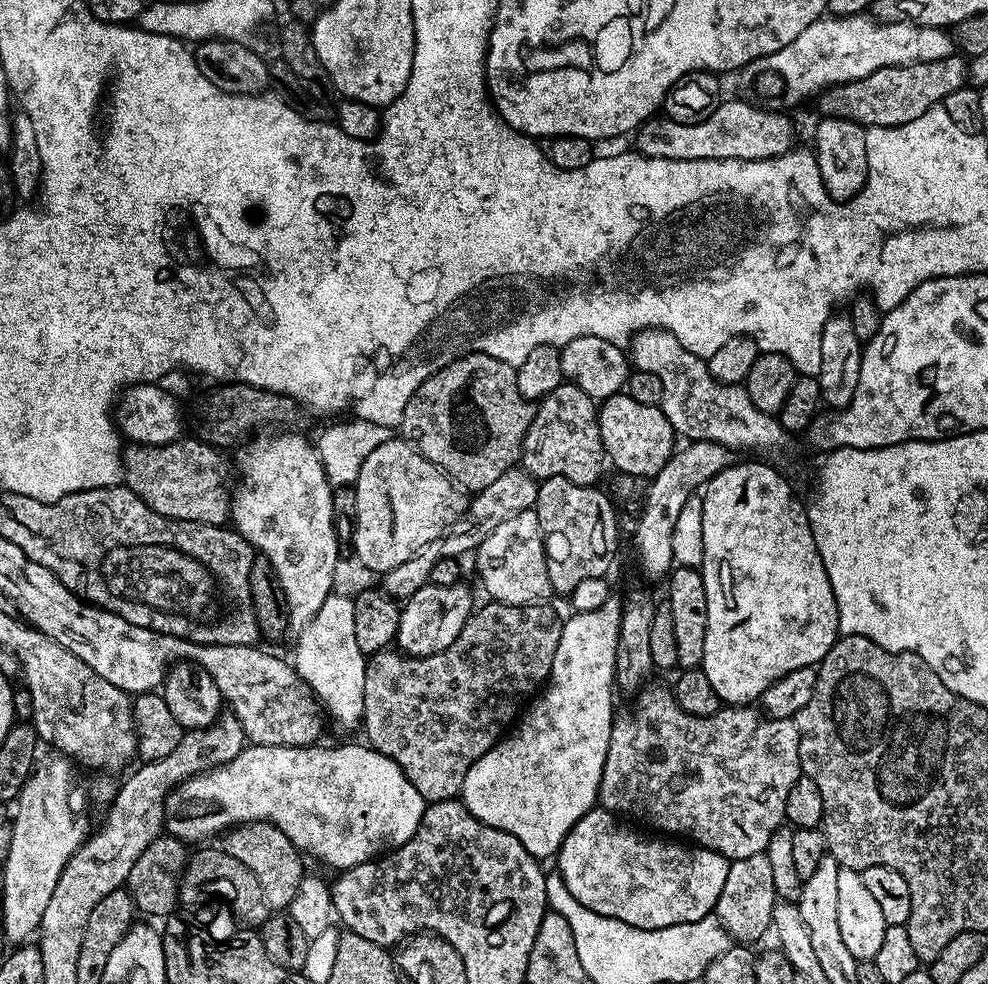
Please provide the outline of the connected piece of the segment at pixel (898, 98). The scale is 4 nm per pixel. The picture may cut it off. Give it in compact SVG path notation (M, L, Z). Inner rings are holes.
M953 54L938 58L938 62L874 70L874 74L866 74L866 78L824 89L818 103L828 118L852 120L873 128L902 126L906 122L914 122L914 118L922 118L922 114L944 101L946 94L954 94L954 90L965 87L969 83L968 65L969 61L963 55Z

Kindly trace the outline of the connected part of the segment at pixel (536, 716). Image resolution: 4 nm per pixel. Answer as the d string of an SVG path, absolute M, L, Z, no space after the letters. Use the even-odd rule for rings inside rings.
M610 598L602 602L598 610L572 612L569 620L563 621L562 638L558 638L552 675L543 689L544 697L519 717L515 725L516 732L509 731L495 748L482 754L482 758L470 766L464 785L460 787L462 803L468 807L470 814L474 814L474 818L514 835L527 852L539 860L556 855L561 842L577 824L578 818L598 804L602 770L614 719L612 692L616 683L620 605L619 599Z

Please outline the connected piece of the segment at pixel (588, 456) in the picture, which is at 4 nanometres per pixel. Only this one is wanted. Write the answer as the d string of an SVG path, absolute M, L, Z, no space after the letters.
M559 384L549 396L539 401L520 443L519 463L537 481L561 476L575 484L595 485L596 479L606 469L597 401L592 400L590 394L583 392L577 384Z

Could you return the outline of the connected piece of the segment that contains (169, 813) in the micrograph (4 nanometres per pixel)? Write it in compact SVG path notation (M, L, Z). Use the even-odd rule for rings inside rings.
M364 742L361 744L340 744L337 748L320 747L291 748L290 746L266 746L265 744L249 743L238 754L238 758L234 758L217 768L212 768L208 772L192 776L189 780L183 780L166 801L167 835L177 836L178 839L185 842L193 842L192 840L204 840L207 836L217 835L216 837L219 837L228 829L236 827L237 824L249 824L255 820L264 820L268 824L278 826L278 830L282 830L282 834L286 834L286 838L290 838L290 842L295 848L299 848L301 853L308 855L309 852L310 855L325 860L330 867L336 868L335 870L353 868L381 855L385 850L401 848L414 834L414 830L418 830L418 822L422 822L426 802L422 798L422 794L418 794L418 790L414 790L410 778L406 778L406 774L402 774L398 762L386 758L386 754L374 751Z

